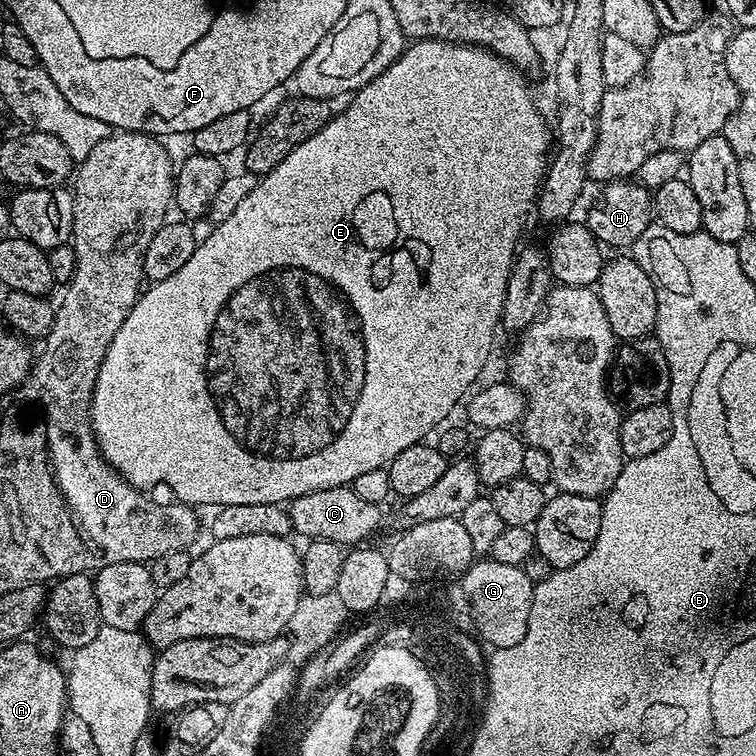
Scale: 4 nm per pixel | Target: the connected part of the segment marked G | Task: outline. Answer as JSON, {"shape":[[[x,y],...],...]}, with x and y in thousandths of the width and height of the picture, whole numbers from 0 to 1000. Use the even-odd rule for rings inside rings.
{"shape":[[[635,738],[626,742],[623,750],[611,759],[608,770],[616,799],[630,807],[630,817],[640,841],[659,854],[675,854],[685,849],[693,836],[698,794],[706,786],[706,774],[696,763],[692,750]]]}

